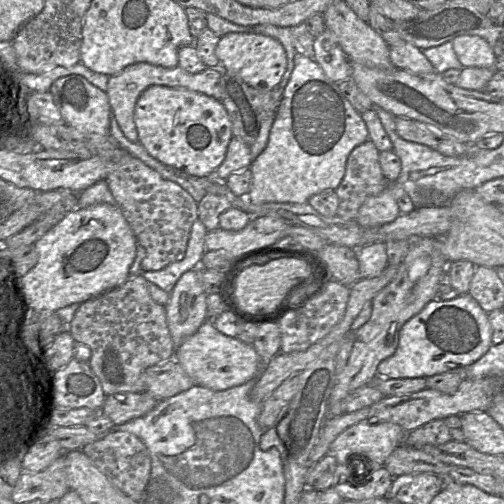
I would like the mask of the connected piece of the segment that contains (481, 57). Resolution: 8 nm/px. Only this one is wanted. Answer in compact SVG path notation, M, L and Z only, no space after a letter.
M459 35L452 40L453 49L465 67L494 68L496 55L488 42L476 35Z

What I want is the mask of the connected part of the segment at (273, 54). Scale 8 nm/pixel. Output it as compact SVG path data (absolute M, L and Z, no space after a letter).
M230 32L220 37L215 48L219 67L239 76L245 83L260 90L271 90L281 81L287 66L282 44L270 36Z

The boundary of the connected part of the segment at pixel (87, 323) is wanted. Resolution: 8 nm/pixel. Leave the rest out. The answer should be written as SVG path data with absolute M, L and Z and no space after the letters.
M141 275L128 278L121 286L81 303L65 330L71 333L75 342L90 348L88 364L99 379L105 396L119 392L144 392L144 371L174 358L175 347L167 325L165 306L151 298L148 281Z

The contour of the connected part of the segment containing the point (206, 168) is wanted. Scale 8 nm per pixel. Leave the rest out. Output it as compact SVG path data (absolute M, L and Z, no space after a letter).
M148 87L136 102L134 122L138 141L153 158L178 172L197 177L207 177L221 165L233 137L224 105L185 88Z

